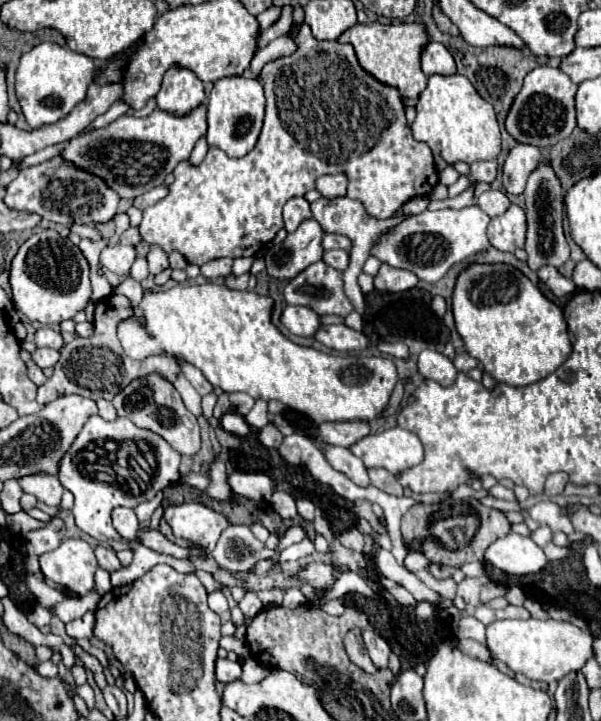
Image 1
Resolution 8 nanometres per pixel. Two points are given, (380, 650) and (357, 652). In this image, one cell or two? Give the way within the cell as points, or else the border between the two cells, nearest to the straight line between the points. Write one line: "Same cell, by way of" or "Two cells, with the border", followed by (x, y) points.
Two cells, with the border (362, 629), (364, 645), (367, 647), (369, 656), (371, 657), (373, 664), (375, 664), (375, 666), (377, 666), (378, 669)

